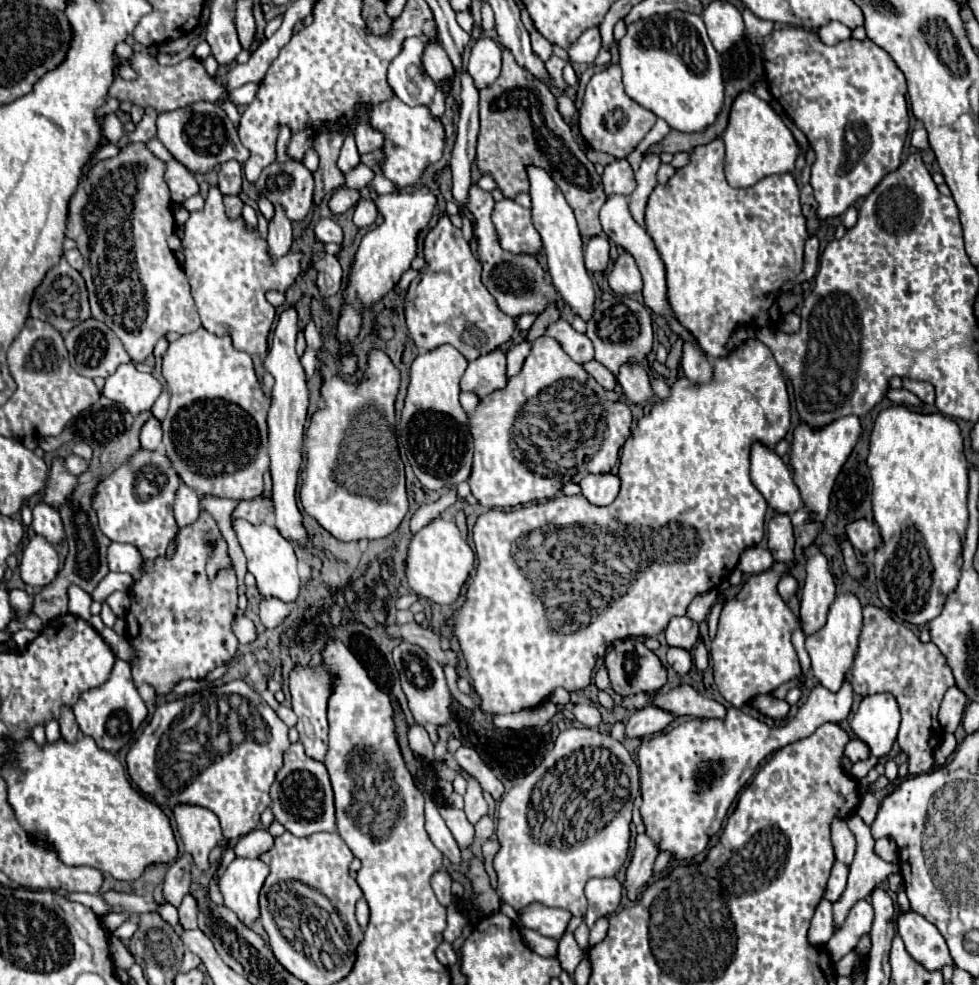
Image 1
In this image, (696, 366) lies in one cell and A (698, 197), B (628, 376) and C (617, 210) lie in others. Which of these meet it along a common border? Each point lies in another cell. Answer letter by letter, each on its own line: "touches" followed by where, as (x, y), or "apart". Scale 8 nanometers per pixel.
A: touches (704, 353)
B: apart
C: touches (691, 343)

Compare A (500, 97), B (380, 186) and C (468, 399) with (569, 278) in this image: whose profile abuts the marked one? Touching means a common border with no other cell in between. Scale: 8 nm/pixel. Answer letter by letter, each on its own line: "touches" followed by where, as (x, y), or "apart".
A: touches (559, 188)
B: apart
C: apart

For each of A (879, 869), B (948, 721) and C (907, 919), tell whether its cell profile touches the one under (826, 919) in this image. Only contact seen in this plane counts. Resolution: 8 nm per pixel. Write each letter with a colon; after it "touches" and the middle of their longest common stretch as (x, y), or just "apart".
A: touches (832, 916)
B: apart
C: apart

